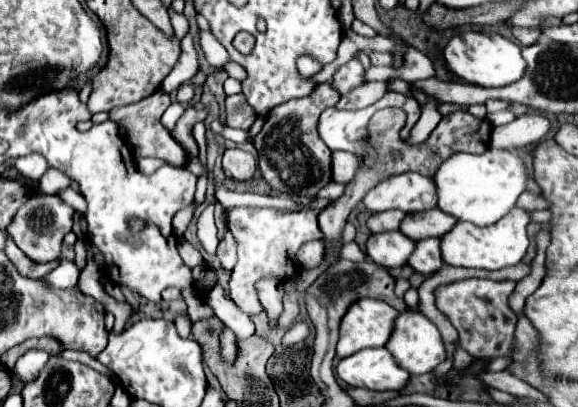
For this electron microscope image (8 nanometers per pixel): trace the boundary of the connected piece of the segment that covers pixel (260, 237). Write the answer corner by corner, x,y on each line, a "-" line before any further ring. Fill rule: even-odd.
229,208
227,210
227,224
237,240
237,264
233,268
229,280
229,298
247,314
257,316
263,312
263,306
257,296
255,284
261,278
275,278
277,282
289,280
297,274
299,262
297,252
305,242
321,238
321,230
317,226
317,212
281,212
275,208
-
291,264
291,266
289,266
-
293,268
293,270
291,270

